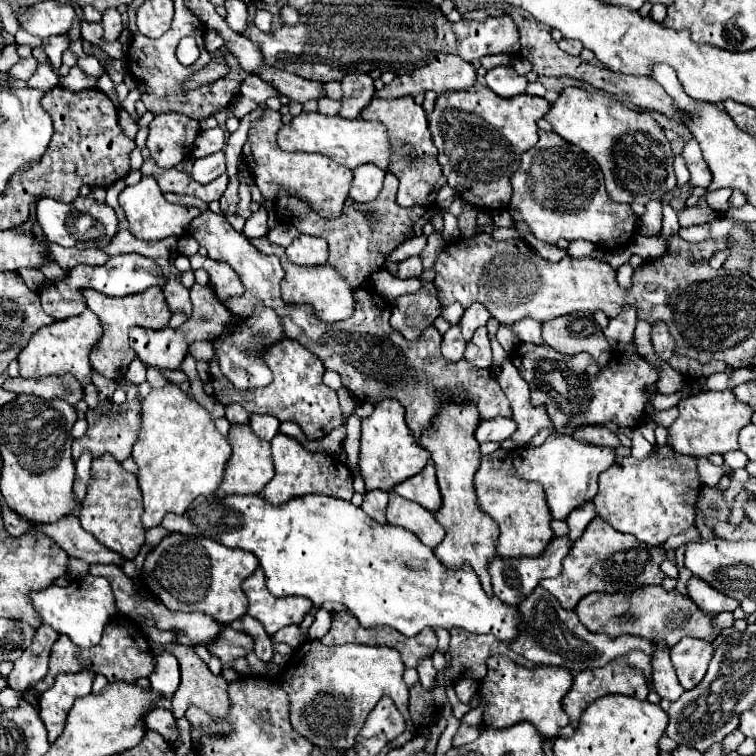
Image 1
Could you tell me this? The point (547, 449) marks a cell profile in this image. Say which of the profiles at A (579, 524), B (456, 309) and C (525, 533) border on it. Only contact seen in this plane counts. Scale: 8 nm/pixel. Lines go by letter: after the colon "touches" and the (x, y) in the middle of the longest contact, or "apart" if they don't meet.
A: touches (578, 506)
B: apart
C: touches (533, 481)

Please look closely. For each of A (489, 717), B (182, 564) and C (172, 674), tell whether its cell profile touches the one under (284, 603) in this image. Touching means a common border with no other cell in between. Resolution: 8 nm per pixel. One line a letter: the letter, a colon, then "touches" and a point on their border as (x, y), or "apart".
A: apart
B: touches (244, 591)
C: apart

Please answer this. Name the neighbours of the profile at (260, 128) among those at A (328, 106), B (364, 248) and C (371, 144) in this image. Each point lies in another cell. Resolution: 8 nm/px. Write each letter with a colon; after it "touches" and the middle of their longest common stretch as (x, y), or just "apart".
A: apart
B: touches (312, 208)
C: touches (309, 152)

